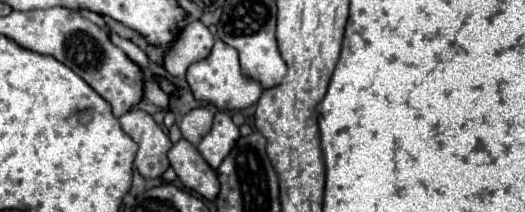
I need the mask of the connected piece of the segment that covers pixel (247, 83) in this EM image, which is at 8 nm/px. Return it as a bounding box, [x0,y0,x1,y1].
[187,40,263,110]

